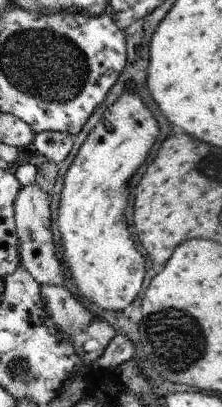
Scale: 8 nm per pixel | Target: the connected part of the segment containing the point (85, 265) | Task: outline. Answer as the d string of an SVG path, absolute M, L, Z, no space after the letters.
M127 91L116 103L107 108L101 122L94 127L92 134L88 135L64 175L64 187L55 224L58 225L62 236L59 239L64 248L66 268L70 272L71 282L76 286L76 290L92 304L110 312L123 311L136 298L138 290L142 290L142 282L146 274L144 258L140 256L130 236L124 218L124 208L128 206L128 196L130 196L128 182L132 174L138 170L138 166L150 154L152 144L156 142L159 133L160 124L156 124L154 116L150 114L149 105L142 100L140 94Z

